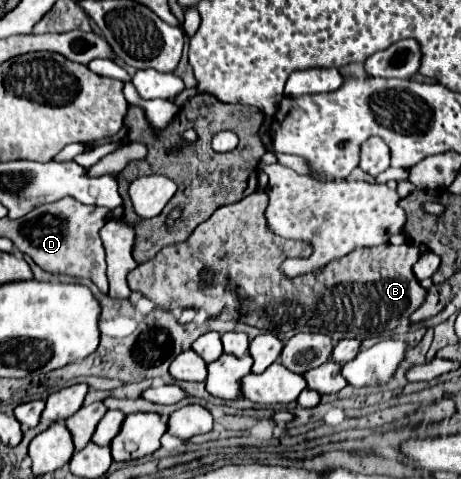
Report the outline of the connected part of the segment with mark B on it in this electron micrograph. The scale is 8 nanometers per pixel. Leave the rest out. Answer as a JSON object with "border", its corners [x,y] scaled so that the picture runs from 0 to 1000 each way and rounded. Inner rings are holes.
{"border":[[[555,399],[534,415],[477,432],[451,461],[434,466],[421,486],[382,511],[364,511],[343,524],[343,532],[299,553],[278,570],[278,599],[286,608],[308,612],[325,628],[334,628],[347,645],[443,645],[456,662],[473,662],[495,653],[503,666],[525,670],[534,678],[573,687],[573,691],[659,691],[659,695],[751,695],[768,708],[803,704],[803,670],[807,670],[807,704],[837,699],[837,691],[855,691],[872,666],[889,662],[924,620],[924,603],[898,578],[894,553],[907,545],[911,524],[902,511],[820,511],[768,520],[755,532],[646,578],[620,578],[607,570],[607,549],[629,537],[677,532],[677,511],[664,503],[629,503],[612,499],[594,482],[581,478],[573,441],[581,432],[581,407],[573,399]]]}

